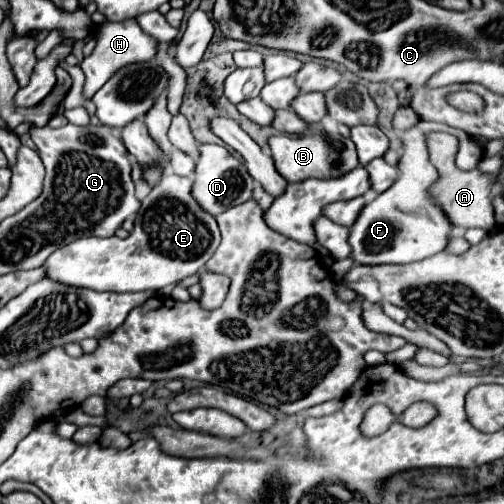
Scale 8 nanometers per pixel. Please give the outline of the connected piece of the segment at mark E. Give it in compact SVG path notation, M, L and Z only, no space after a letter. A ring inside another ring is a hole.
M165 173L161 181L151 189L151 193L141 201L137 211L133 231L127 239L119 237L81 237L67 247L51 253L47 259L47 277L59 283L69 283L75 287L87 287L95 291L159 291L167 285L173 285L181 279L197 275L205 263L213 257L215 249L221 243L221 233L215 223L215 217L201 209L195 201L193 193L193 179L191 177L177 177Z

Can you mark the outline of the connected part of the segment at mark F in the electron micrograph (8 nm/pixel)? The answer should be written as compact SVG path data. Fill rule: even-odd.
M417 123L415 127L403 131L401 133L403 151L397 163L397 169L399 169L397 181L387 191L379 193L375 201L367 203L351 227L349 243L351 243L351 257L355 263L363 263L363 265L413 263L447 249L453 225L449 217L445 215L445 211L437 205L437 201L433 201L433 195L429 193L433 183L439 179L439 173L429 161L427 145L425 141L421 141L421 129L443 129L455 135L459 139L455 165L463 171L475 169L485 155L485 149L475 137L443 123Z

